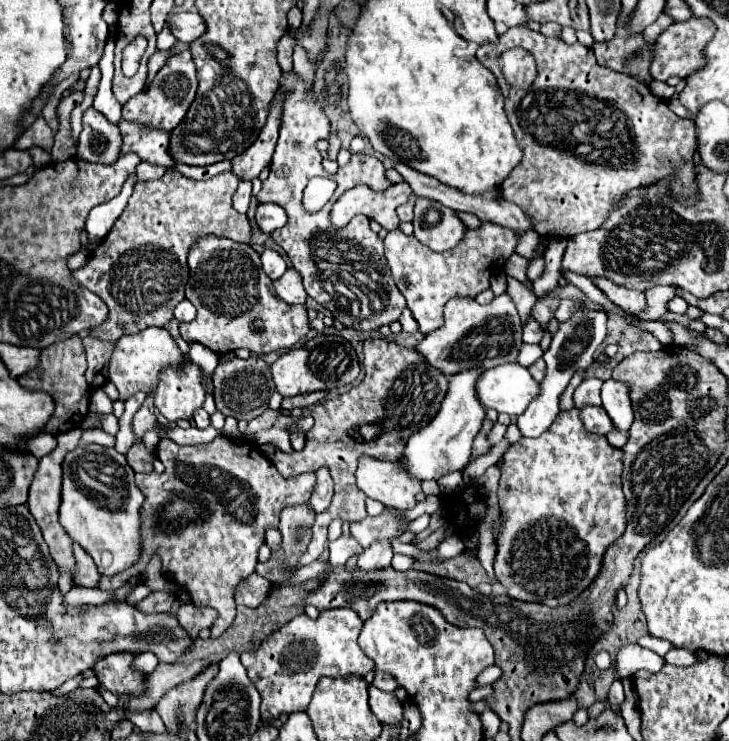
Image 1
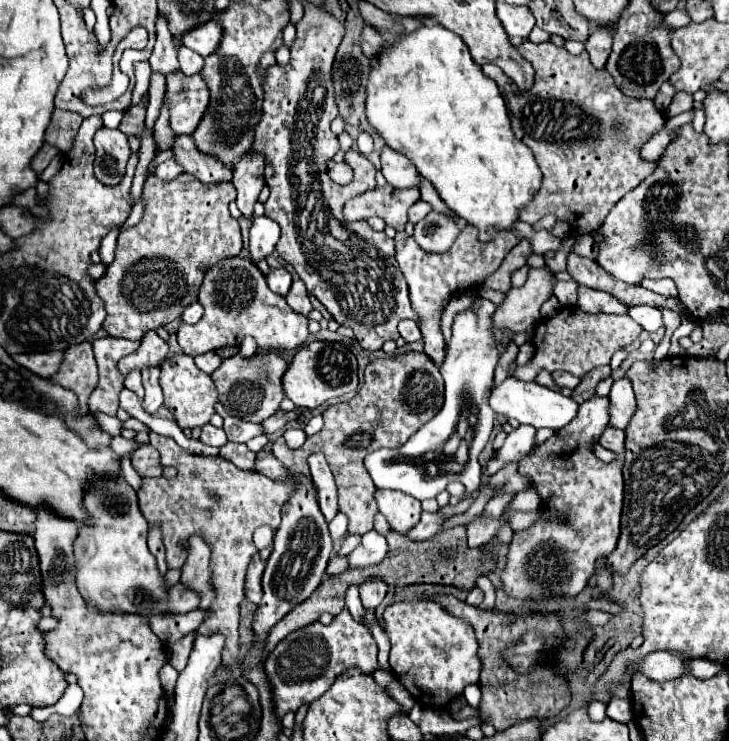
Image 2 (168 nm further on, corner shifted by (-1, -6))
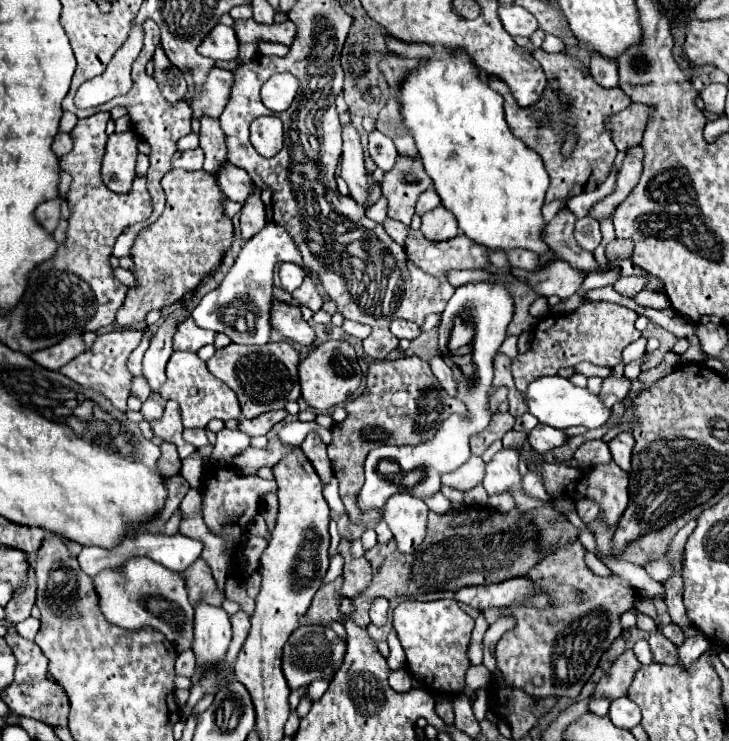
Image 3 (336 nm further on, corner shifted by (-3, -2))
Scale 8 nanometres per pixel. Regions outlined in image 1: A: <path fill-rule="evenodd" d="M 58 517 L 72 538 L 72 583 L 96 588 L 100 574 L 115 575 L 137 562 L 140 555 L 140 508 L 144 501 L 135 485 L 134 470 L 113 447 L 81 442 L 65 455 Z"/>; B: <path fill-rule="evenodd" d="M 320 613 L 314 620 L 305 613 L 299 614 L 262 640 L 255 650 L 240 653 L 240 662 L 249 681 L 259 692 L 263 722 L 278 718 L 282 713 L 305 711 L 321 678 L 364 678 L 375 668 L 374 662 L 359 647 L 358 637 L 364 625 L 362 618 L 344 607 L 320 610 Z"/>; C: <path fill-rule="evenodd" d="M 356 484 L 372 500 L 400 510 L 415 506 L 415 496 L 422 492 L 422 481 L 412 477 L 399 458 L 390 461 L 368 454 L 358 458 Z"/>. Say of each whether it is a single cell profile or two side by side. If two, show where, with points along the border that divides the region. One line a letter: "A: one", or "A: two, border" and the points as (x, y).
A: two, border (72, 541), (76, 541), (90, 555), (100, 573)
B: one
C: one

